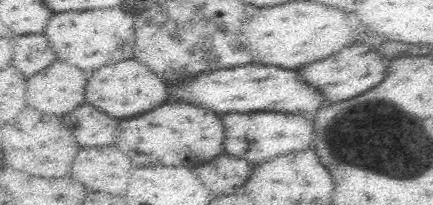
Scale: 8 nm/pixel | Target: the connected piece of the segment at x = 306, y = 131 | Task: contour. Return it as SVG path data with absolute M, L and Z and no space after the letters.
M230 112L220 118L224 123L224 149L226 149L226 154L228 156L234 155L238 159L246 159L252 164L260 163L270 159L270 157L314 147L312 119L305 115L298 117L298 114L294 115L288 112Z

